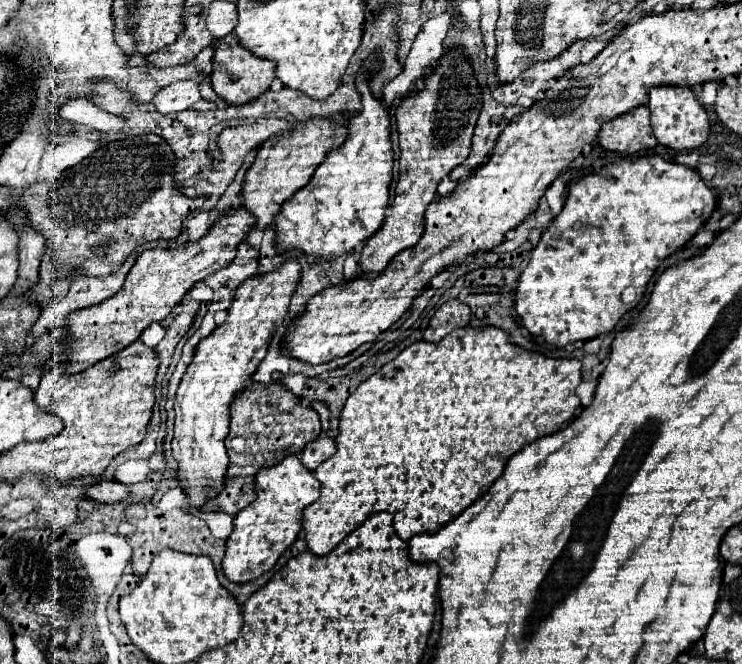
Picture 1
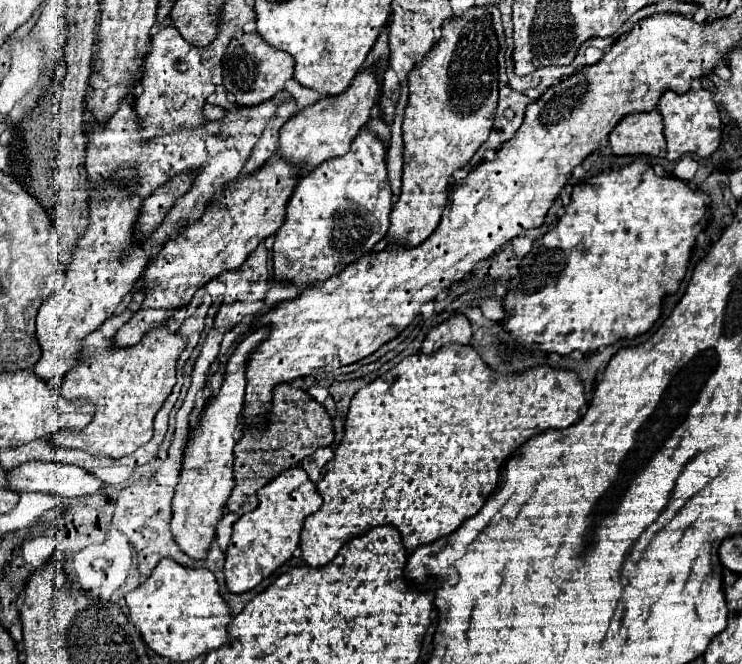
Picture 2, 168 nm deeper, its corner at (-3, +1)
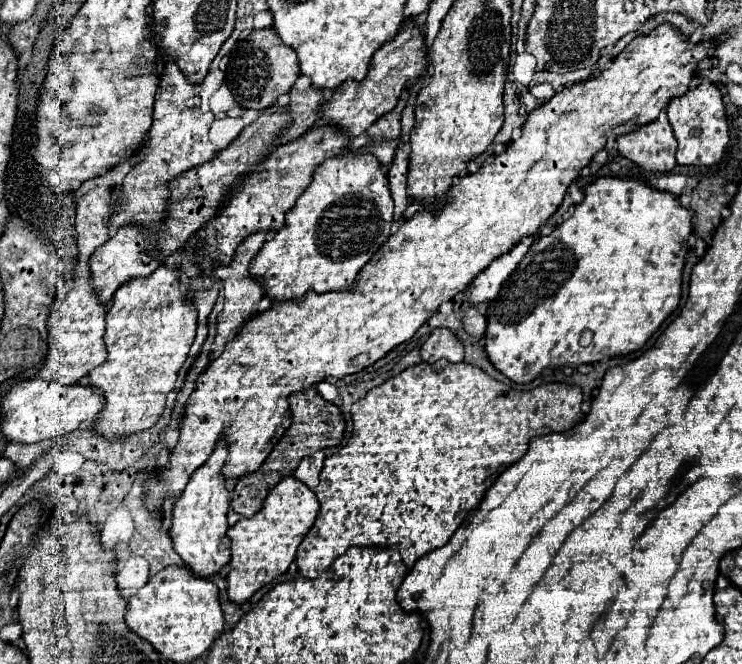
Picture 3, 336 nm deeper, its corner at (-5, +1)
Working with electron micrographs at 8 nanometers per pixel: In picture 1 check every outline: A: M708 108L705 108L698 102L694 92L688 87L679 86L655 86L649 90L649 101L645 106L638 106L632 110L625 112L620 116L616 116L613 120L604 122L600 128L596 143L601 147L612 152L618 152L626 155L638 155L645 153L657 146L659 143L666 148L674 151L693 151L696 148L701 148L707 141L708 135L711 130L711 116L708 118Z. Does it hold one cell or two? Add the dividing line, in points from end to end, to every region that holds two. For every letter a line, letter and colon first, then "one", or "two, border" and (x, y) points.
A: two, border (647, 105), (650, 112), (652, 133), (657, 142)

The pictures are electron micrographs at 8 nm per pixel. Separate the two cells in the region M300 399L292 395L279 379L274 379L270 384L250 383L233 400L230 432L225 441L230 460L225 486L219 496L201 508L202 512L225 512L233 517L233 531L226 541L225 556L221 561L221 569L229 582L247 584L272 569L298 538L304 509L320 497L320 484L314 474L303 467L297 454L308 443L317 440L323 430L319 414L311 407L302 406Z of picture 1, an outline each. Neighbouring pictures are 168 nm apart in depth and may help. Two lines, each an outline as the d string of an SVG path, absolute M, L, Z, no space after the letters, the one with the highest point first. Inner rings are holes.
M279 379L270 384L250 383L236 396L232 404L230 432L225 441L230 460L225 486L219 496L204 504L202 512L225 512L235 517L256 500L255 480L260 470L277 466L287 456L300 454L308 443L323 434L319 414L311 407L302 406L300 399L292 395Z
M297 455L277 466L263 468L255 480L256 500L233 517L233 531L225 546L221 569L229 582L247 584L273 568L302 530L302 513L320 497L320 484Z

